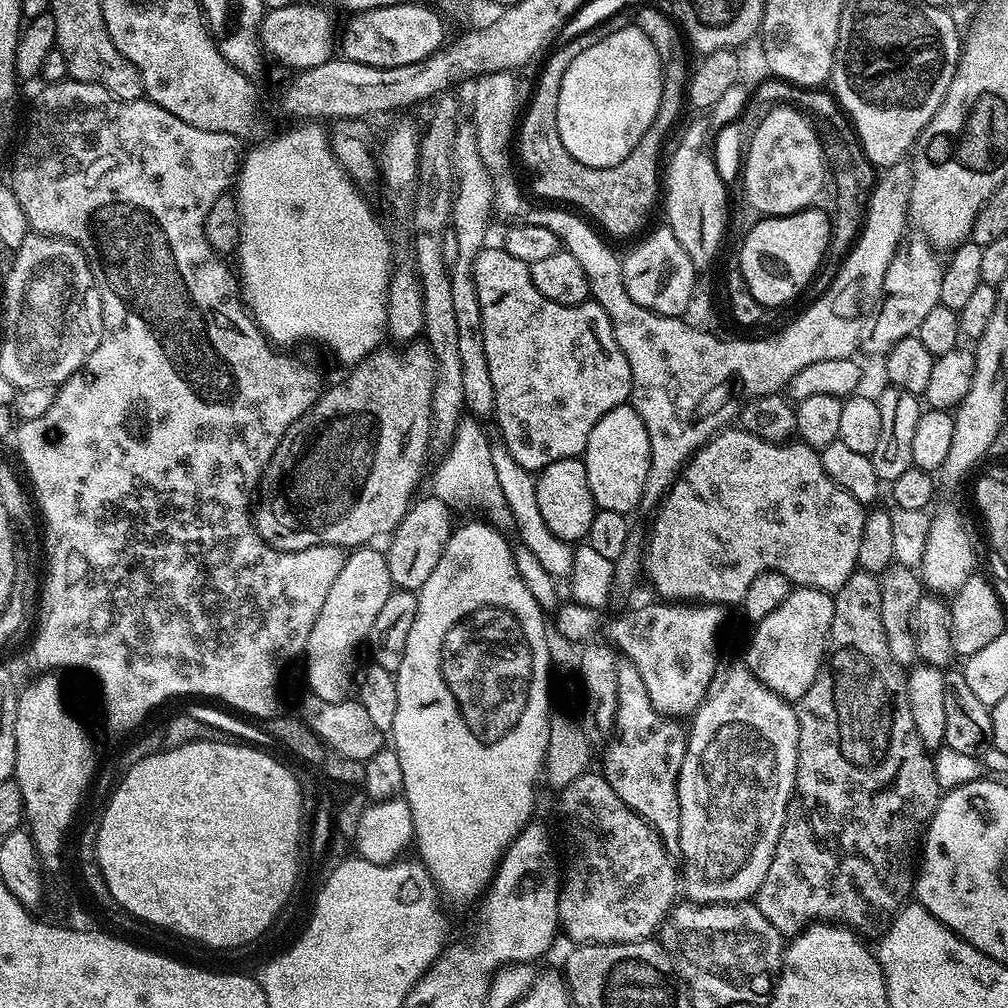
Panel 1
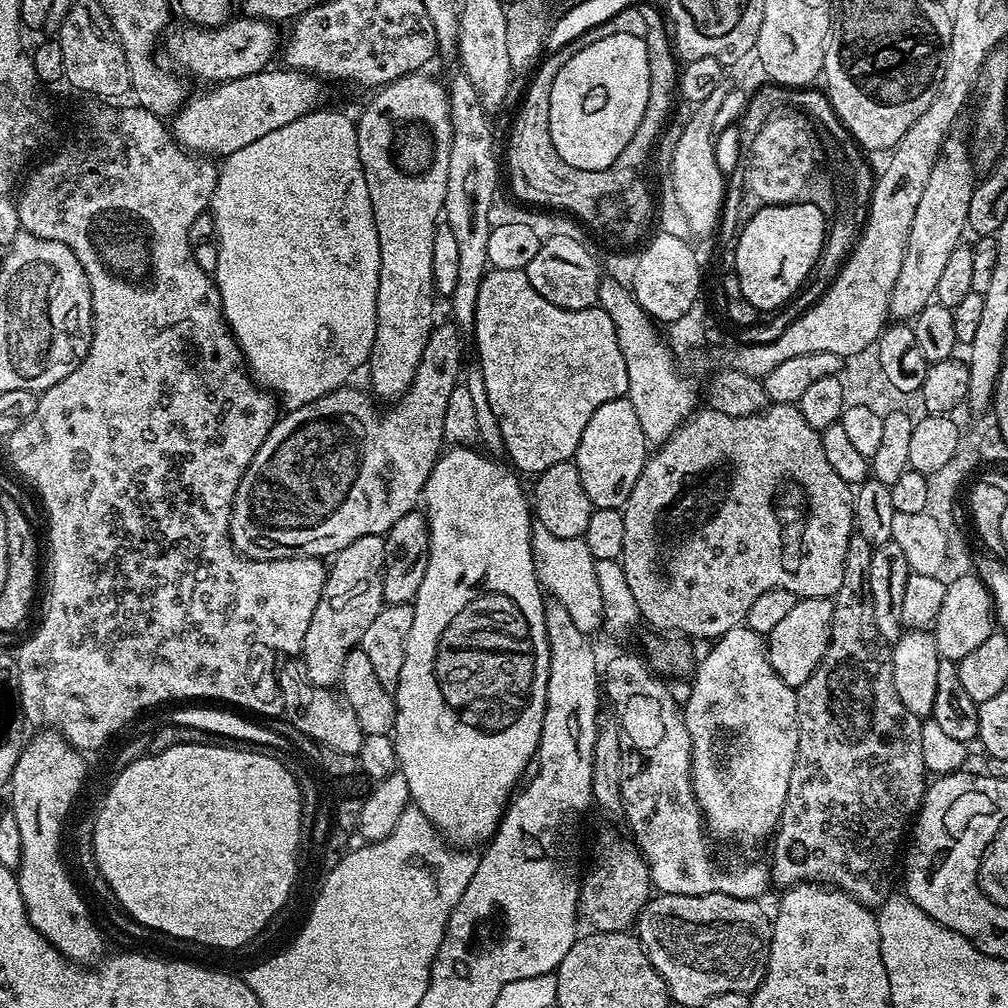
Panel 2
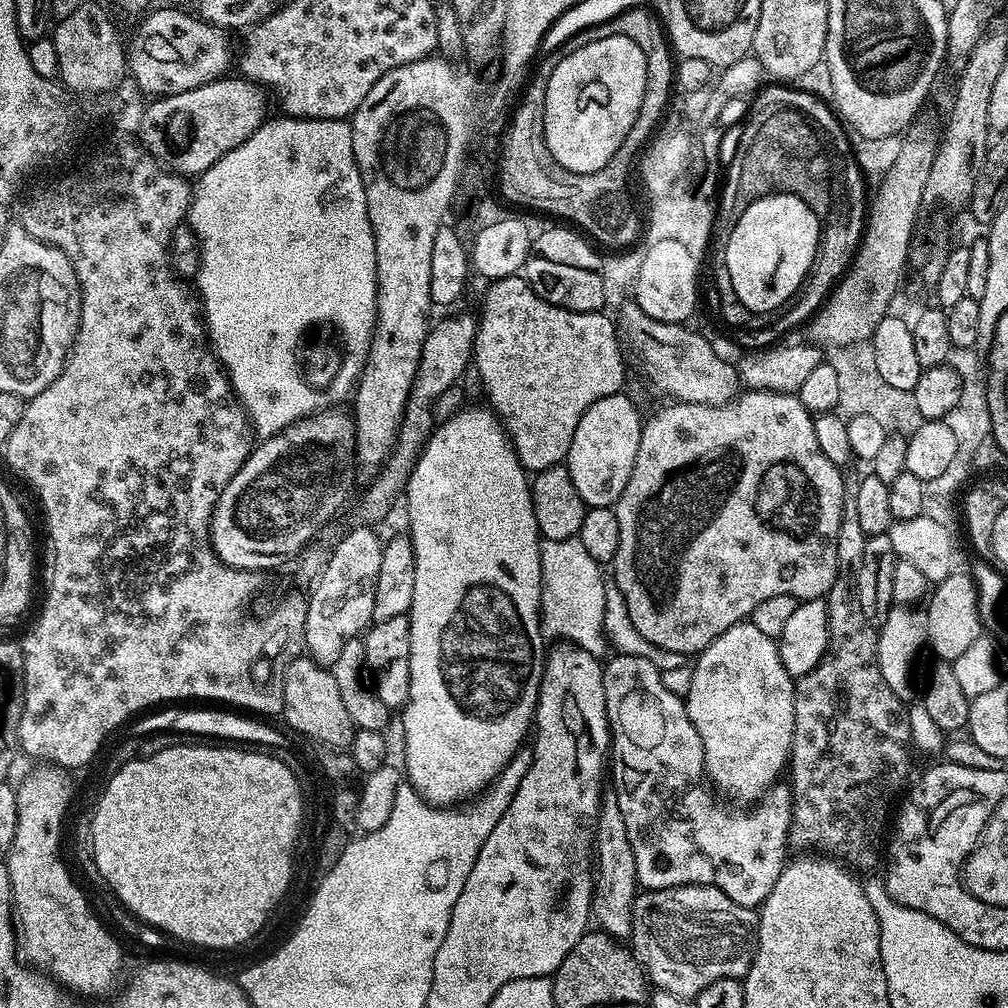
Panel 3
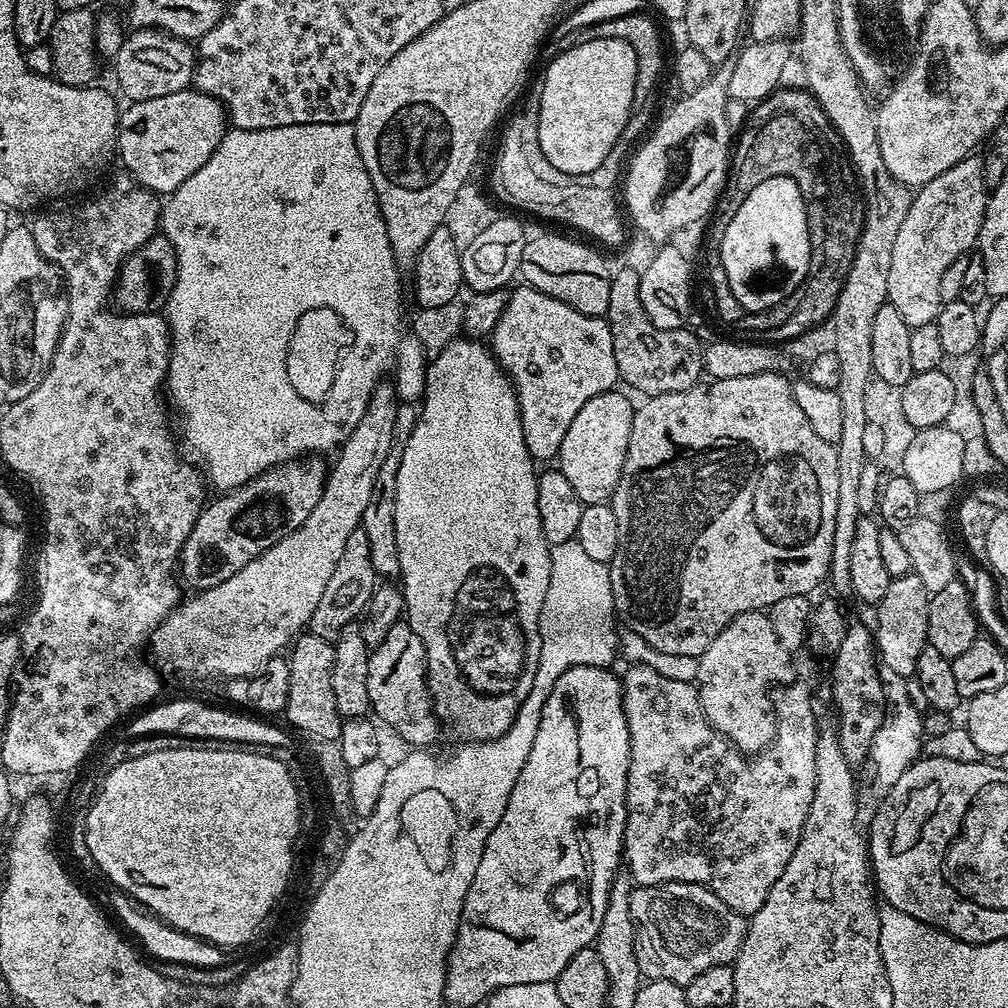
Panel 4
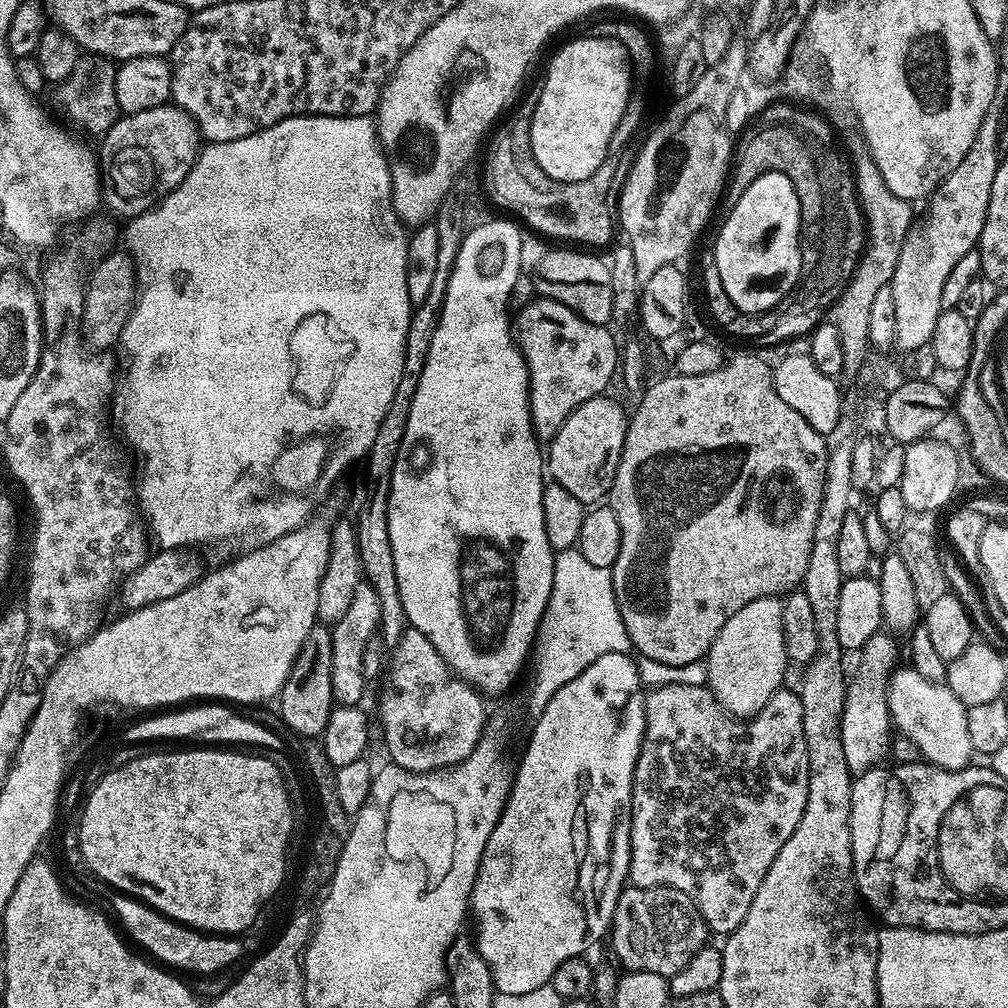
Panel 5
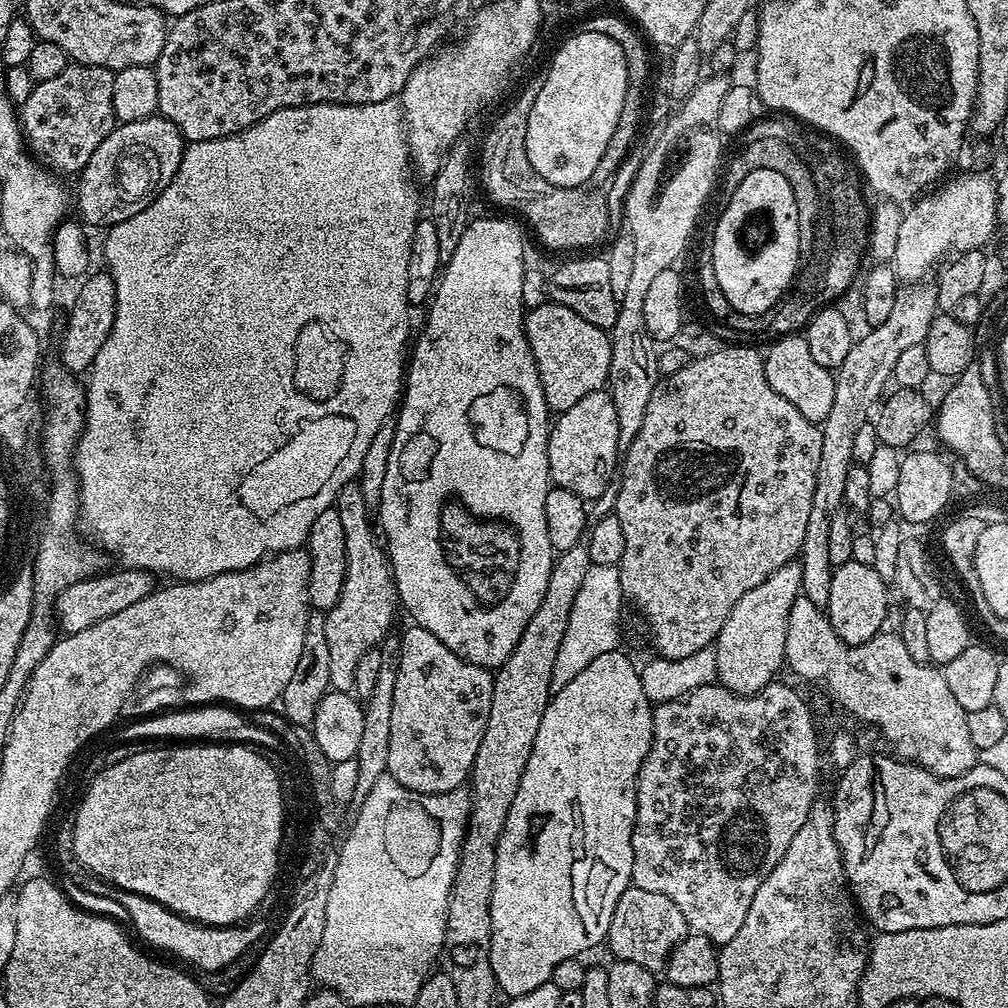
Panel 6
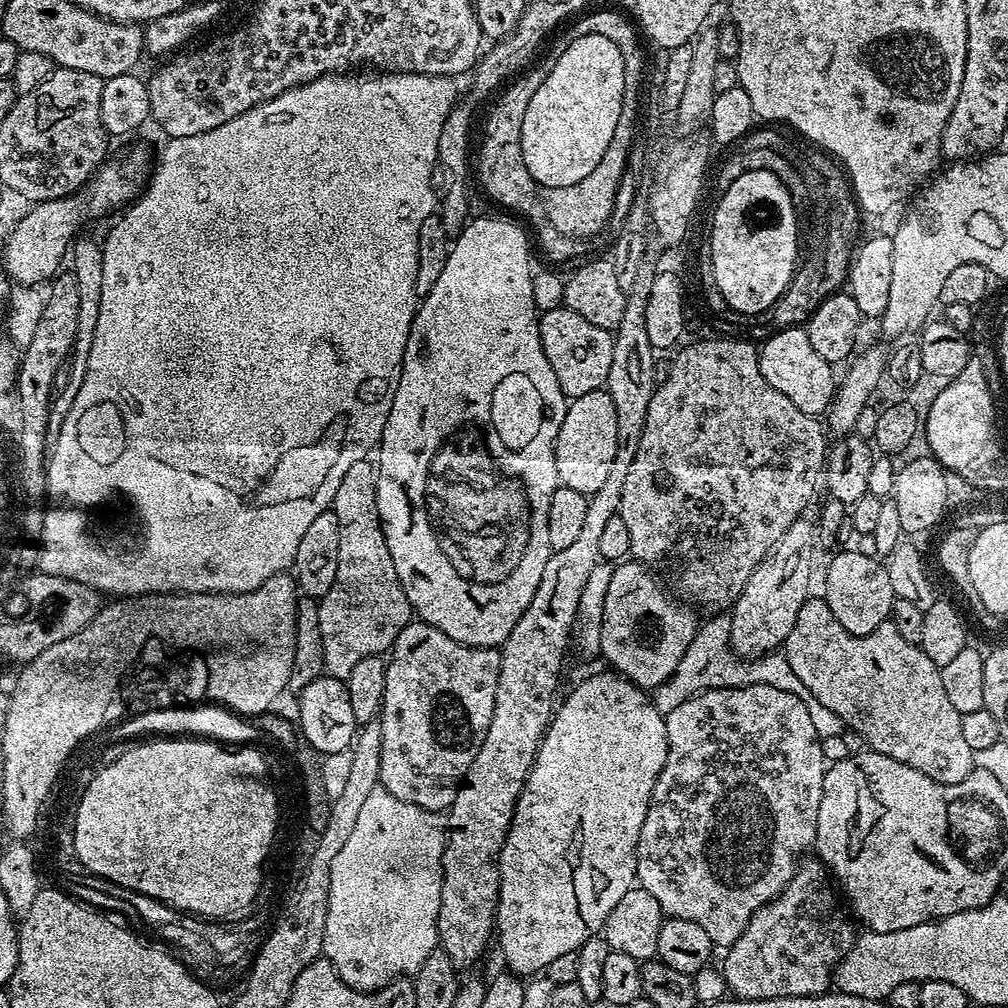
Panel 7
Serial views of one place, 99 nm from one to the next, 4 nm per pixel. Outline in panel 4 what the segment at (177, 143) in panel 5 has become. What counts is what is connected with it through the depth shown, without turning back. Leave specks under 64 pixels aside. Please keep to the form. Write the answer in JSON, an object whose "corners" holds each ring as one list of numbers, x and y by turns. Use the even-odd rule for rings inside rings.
{"corners":[[199,90,137,100,127,106,120,113,115,151,128,167,127,175,141,188,157,194,175,192,190,174,202,170,230,128,224,105]]}

